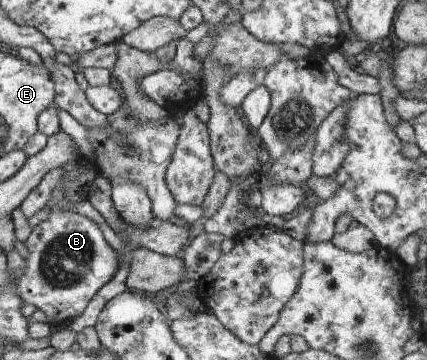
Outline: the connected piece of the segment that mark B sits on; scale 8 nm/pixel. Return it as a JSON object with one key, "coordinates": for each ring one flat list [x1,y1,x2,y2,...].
{"coordinates":[[55,209,43,220,32,228,31,235,25,242,29,258,26,260,26,268,23,276,17,280,20,297,25,304,34,304,39,310,43,310,49,317,51,325,65,325,70,318,79,316,97,291,113,278,118,270,118,254,109,246,103,238,101,230,88,217,69,211,64,213]]}

